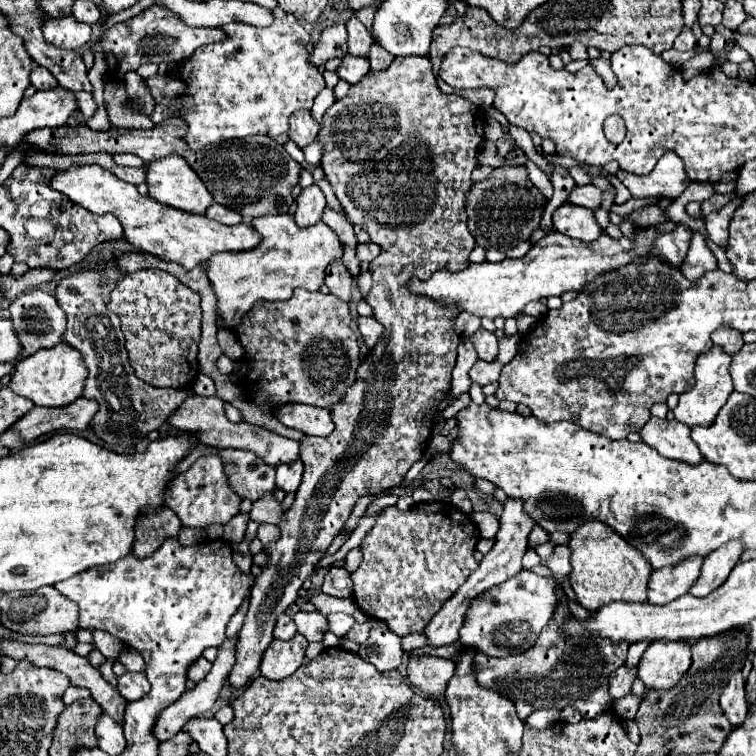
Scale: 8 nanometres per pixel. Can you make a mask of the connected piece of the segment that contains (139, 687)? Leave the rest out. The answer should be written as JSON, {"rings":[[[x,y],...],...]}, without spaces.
{"rings":[[[126,671],[118,677],[118,691],[126,701],[140,699],[144,697],[144,693],[148,693],[148,679],[144,677],[144,673]]]}

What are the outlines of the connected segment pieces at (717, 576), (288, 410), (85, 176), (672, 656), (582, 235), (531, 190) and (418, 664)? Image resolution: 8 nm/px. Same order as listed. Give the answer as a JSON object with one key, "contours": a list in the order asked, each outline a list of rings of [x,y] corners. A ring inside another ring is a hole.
{"contours":[[[[730,541],[728,545],[722,545],[720,549],[712,551],[704,559],[704,565],[700,569],[700,577],[690,587],[688,593],[696,595],[696,597],[704,597],[704,595],[712,593],[714,589],[718,589],[724,583],[724,579],[728,579],[730,571],[738,563],[742,551],[744,551],[744,545],[736,545],[736,541]]],[[[284,405],[276,419],[290,429],[298,429],[306,435],[326,437],[332,433],[332,417],[328,409],[322,407],[308,407],[308,405]]],[[[100,165],[70,167],[60,171],[52,179],[52,187],[64,193],[74,203],[86,207],[92,213],[112,213],[124,227],[124,237],[130,245],[140,247],[146,253],[152,253],[164,261],[182,265],[184,269],[194,269],[200,261],[208,261],[212,255],[222,251],[248,251],[260,245],[260,233],[248,225],[240,223],[234,227],[216,223],[208,217],[196,217],[194,213],[184,213],[182,209],[172,209],[158,203],[150,195],[140,195],[136,185],[118,179],[114,173],[102,169]]],[[[656,641],[642,655],[636,667],[636,677],[646,689],[668,691],[690,669],[690,663],[690,649],[682,645],[682,641]]],[[[564,203],[554,211],[554,227],[574,239],[582,239],[582,241],[594,241],[596,237],[600,237],[604,233],[604,229],[598,225],[594,211],[592,209],[584,209],[572,203]]],[[[498,167],[488,179],[474,183],[466,193],[466,213],[468,229],[476,243],[484,249],[496,249],[506,253],[522,241],[528,241],[532,231],[540,225],[546,207],[544,195],[530,183],[528,169],[518,167]]],[[[422,655],[414,657],[408,663],[408,681],[416,689],[428,695],[442,695],[446,691],[448,681],[456,673],[456,665],[452,665],[448,659]]]]}

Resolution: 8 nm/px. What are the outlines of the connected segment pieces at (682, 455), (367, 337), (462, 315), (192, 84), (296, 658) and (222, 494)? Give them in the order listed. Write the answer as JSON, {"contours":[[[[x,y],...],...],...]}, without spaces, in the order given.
{"contours":[[[[652,417],[640,431],[644,443],[654,447],[662,457],[684,461],[688,465],[698,465],[704,457],[698,451],[698,445],[690,437],[690,427],[670,419]]],[[[360,317],[358,319],[358,329],[364,337],[364,343],[368,349],[374,349],[374,345],[382,339],[384,335],[384,325],[378,323],[374,317]]],[[[460,311],[454,321],[456,321],[456,323],[454,323],[454,325],[456,325],[454,331],[456,331],[456,335],[460,335],[462,339],[468,339],[468,337],[480,327],[480,317],[476,317],[476,315],[472,315],[472,313],[466,313],[466,311]]],[[[280,7],[272,9],[272,15],[274,23],[268,27],[254,27],[246,23],[222,25],[220,29],[226,33],[224,41],[202,45],[176,71],[167,71],[165,75],[146,79],[146,85],[156,101],[156,109],[150,119],[154,123],[162,123],[164,119],[176,115],[186,119],[190,127],[186,141],[190,143],[192,151],[198,151],[204,145],[216,143],[220,139],[248,135],[266,135],[278,143],[284,143],[288,139],[288,117],[296,109],[310,109],[314,97],[324,89],[326,83],[322,73],[308,61],[306,45],[310,43],[310,35],[302,23],[290,13],[284,13]]],[[[296,633],[290,641],[274,639],[268,649],[264,651],[262,663],[260,663],[260,675],[266,679],[286,679],[292,671],[296,671],[304,661],[308,641]]],[[[200,457],[186,473],[180,473],[172,487],[166,493],[166,507],[170,507],[182,521],[184,527],[192,529],[206,529],[212,523],[226,523],[230,517],[238,515],[240,497],[228,487],[224,465],[220,457]]]]}

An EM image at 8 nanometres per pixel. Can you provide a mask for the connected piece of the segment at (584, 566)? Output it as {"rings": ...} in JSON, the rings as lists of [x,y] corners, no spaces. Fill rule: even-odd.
{"rings":[[[586,521],[582,523],[568,541],[570,549],[570,585],[576,593],[578,603],[588,609],[596,611],[600,605],[612,601],[644,601],[646,597],[646,583],[652,573],[652,567],[636,549],[632,549],[616,531],[600,521]]]}

